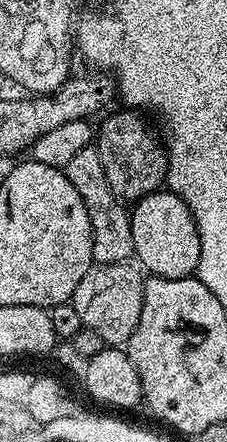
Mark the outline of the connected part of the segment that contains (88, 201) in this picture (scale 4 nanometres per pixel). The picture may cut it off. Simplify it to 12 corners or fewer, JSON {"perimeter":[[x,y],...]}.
{"perimeter":[[95,146],[62,170],[90,217],[93,264],[129,262],[132,216]]}

